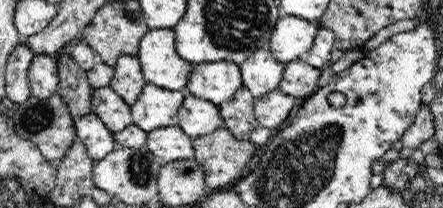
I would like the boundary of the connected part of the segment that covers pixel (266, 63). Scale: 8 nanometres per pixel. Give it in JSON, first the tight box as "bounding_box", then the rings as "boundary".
{"bounding_box":[240,49,285,99],"boundary":[[[259,49],[240,64],[242,82],[255,99],[279,89],[285,73],[285,64],[273,57],[270,49]]]}

